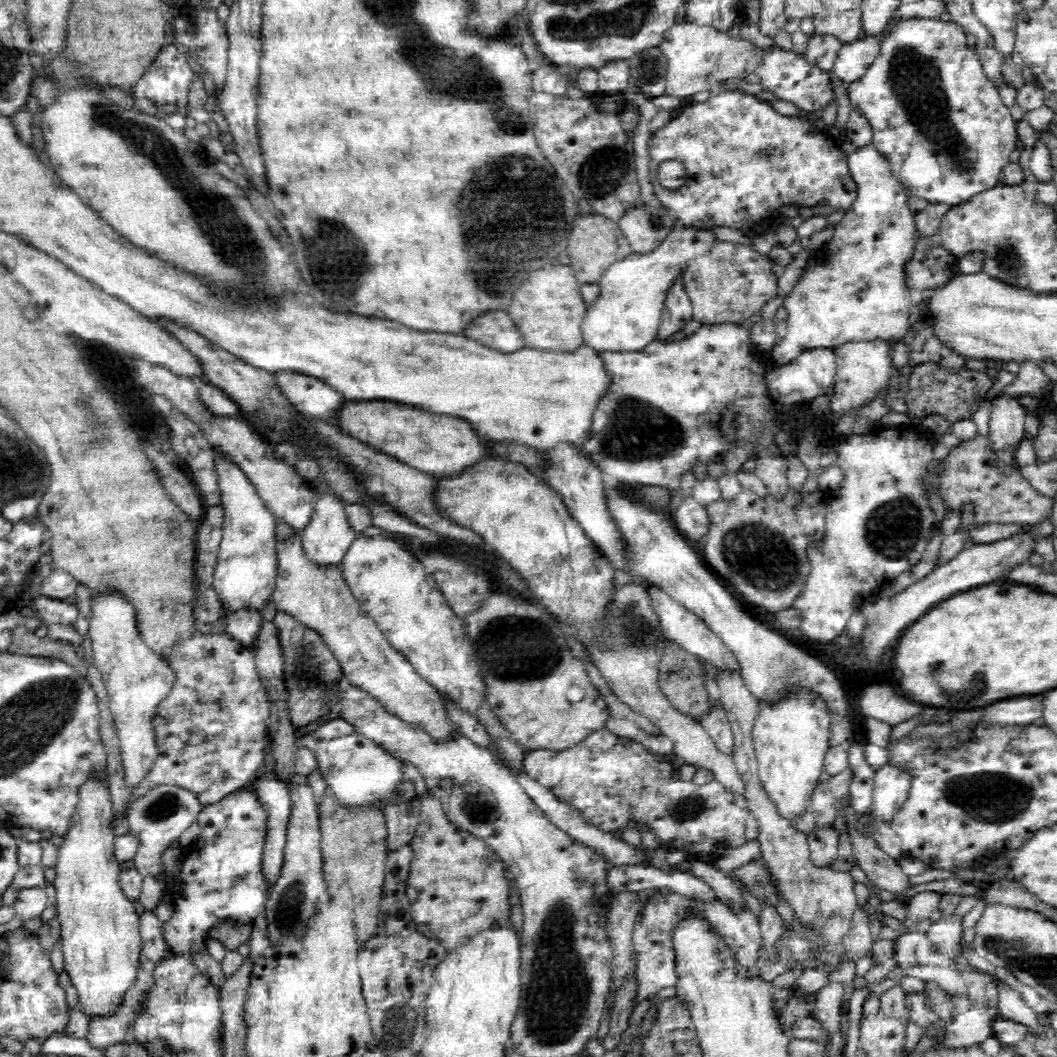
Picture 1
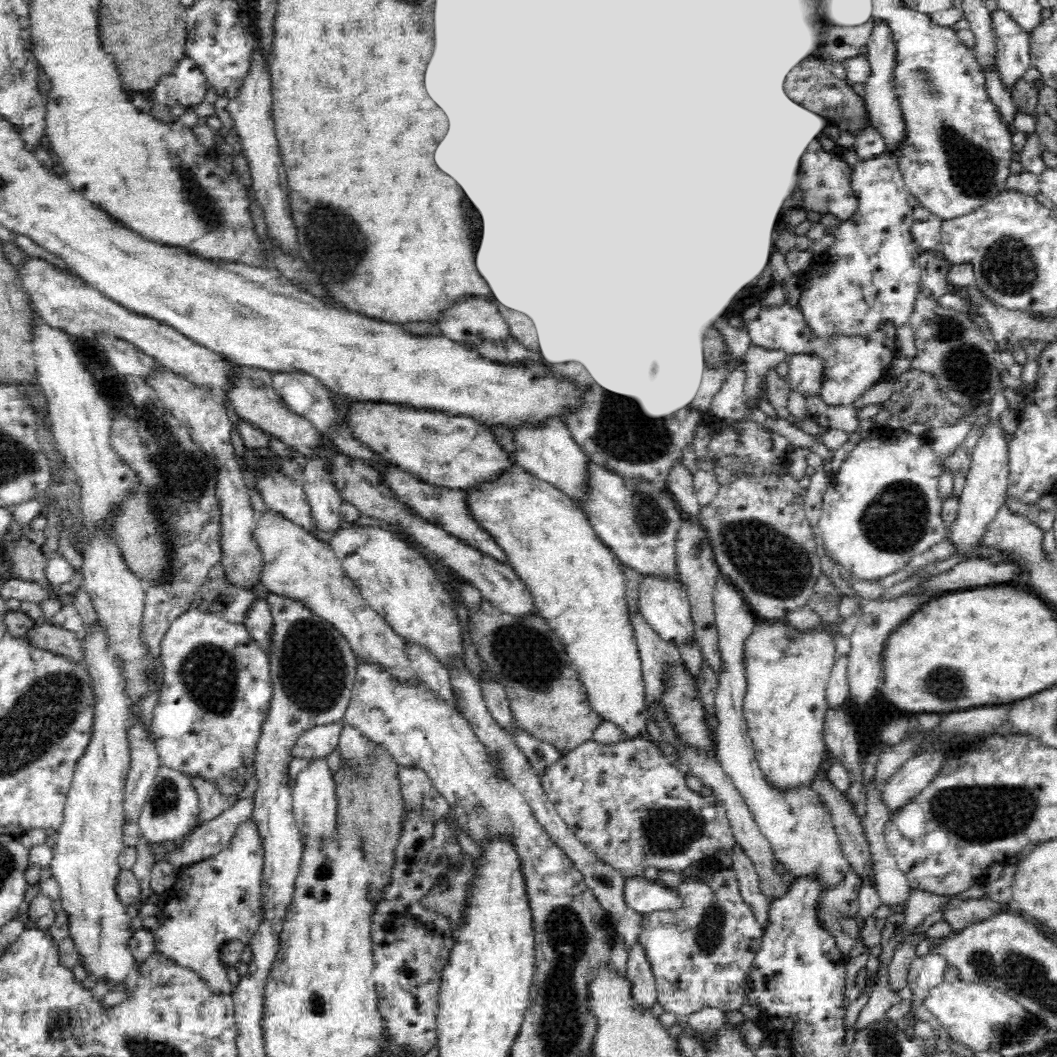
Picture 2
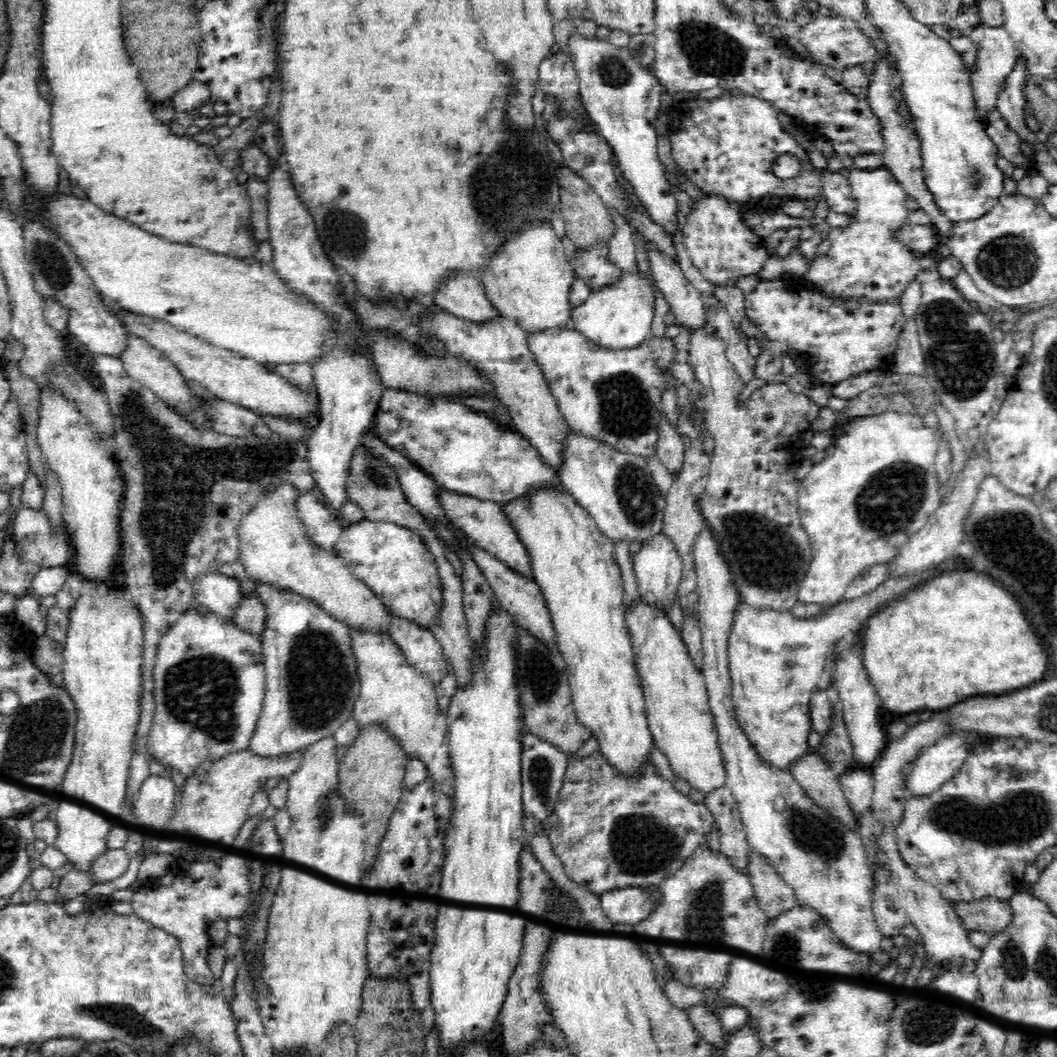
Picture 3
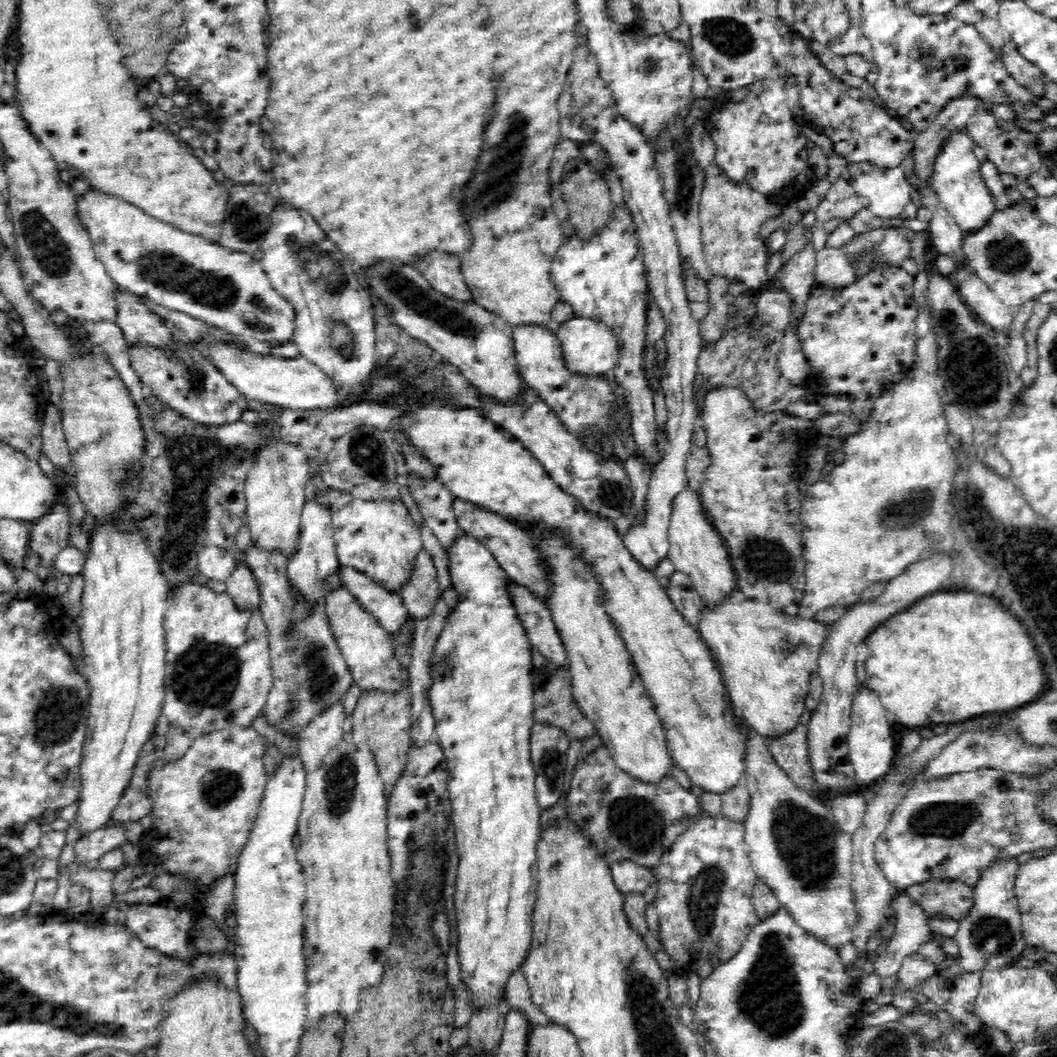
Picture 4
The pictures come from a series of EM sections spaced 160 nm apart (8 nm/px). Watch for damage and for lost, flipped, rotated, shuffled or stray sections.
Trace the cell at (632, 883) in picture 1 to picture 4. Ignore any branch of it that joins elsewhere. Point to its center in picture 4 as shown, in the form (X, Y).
(632, 877)

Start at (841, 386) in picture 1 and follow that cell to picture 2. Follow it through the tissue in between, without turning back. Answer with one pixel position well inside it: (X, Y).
(852, 362)

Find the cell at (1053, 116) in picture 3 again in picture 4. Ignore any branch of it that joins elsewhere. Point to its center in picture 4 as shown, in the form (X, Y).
(1023, 70)

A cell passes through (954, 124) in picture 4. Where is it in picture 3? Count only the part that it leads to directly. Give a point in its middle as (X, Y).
(998, 56)

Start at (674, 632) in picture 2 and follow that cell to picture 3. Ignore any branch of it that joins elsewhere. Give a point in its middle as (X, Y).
(659, 571)

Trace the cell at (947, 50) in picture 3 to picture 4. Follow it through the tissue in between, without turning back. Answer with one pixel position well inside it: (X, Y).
(957, 182)

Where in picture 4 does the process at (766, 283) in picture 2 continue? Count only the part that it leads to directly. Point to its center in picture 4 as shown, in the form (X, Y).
(733, 219)

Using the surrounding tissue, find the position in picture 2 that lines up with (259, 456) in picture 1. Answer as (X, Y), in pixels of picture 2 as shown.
(246, 452)

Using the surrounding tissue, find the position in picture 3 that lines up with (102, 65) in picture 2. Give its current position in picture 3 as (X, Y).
(119, 82)

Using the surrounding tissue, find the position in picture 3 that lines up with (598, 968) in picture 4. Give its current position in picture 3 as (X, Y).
(592, 956)

